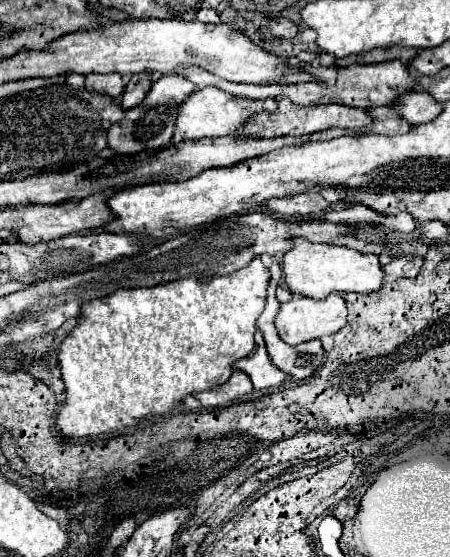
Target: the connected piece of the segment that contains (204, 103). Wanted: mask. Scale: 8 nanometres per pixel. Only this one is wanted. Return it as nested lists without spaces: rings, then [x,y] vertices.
[[[201,88],[193,92],[181,106],[179,106],[179,116],[175,118],[175,132],[171,142],[179,144],[183,140],[201,140],[201,138],[217,138],[217,136],[227,136],[237,130],[247,118],[259,112],[273,112],[277,108],[277,102],[267,98],[267,100],[247,100],[247,98],[233,98],[231,94],[221,94],[221,90]]]

